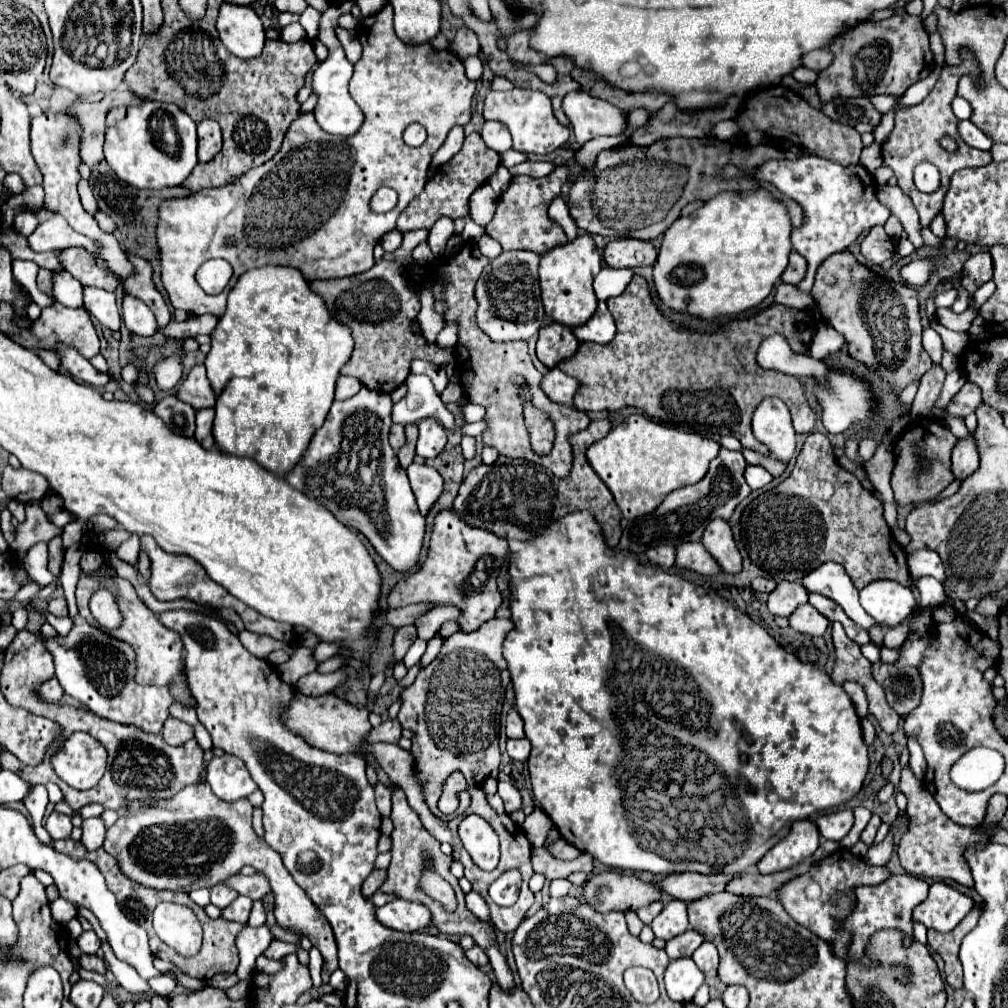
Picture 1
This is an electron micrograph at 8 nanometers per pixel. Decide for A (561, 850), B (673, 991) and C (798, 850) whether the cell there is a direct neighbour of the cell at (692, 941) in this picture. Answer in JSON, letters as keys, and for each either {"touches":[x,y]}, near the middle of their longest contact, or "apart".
{"A":"apart","B":{"touches":[681,958]},"C":"apart"}

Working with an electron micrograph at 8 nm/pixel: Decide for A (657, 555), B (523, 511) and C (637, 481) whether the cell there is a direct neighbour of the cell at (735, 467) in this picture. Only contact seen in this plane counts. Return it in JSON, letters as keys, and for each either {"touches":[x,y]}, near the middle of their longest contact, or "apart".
{"A":{"touches":[659,546]},"B":{"touches":[619,539]},"C":{"touches":[679,487]}}

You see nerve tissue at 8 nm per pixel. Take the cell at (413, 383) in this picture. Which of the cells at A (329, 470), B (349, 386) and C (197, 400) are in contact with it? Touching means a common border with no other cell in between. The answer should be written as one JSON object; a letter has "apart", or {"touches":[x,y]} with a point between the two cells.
{"A":{"touches":[390,414]},"B":"apart","C":"apart"}

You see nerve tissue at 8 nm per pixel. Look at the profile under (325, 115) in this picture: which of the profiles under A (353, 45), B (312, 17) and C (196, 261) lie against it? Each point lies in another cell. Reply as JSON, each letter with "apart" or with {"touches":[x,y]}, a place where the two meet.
{"A":{"touches":[341,45]},"B":{"touches":[317,26]},"C":{"touches":[355,103]}}

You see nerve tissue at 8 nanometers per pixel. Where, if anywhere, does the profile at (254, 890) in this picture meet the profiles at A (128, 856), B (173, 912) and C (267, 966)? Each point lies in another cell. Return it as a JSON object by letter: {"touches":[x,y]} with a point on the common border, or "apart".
{"A":{"touches":[266,878]},"B":"apart","C":"apart"}

